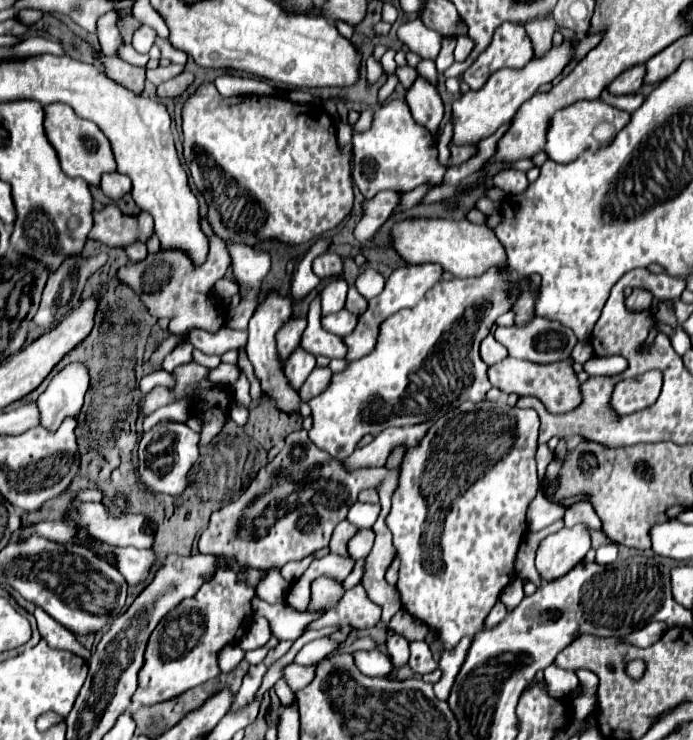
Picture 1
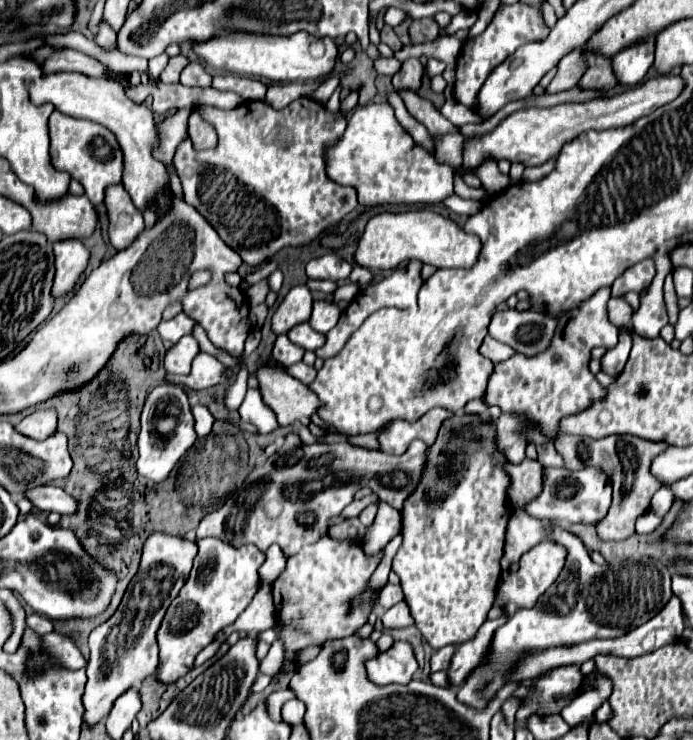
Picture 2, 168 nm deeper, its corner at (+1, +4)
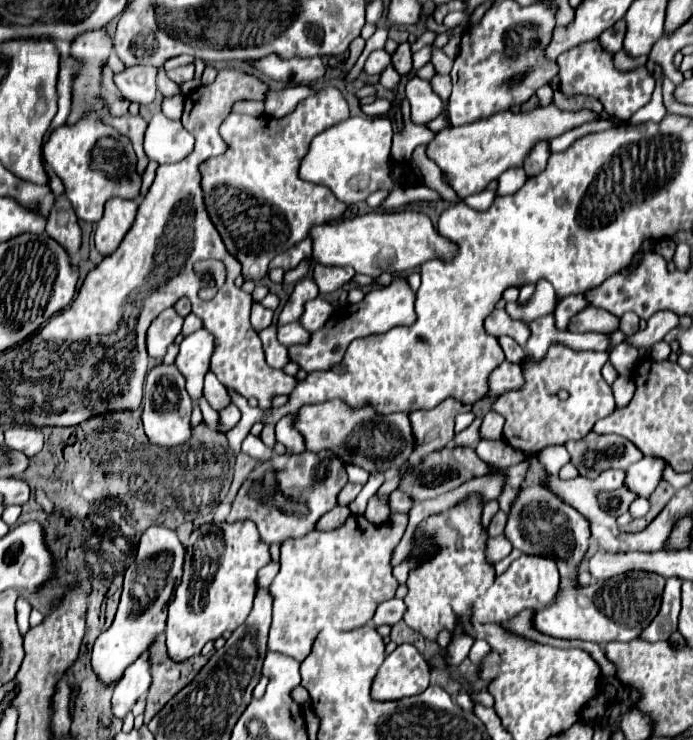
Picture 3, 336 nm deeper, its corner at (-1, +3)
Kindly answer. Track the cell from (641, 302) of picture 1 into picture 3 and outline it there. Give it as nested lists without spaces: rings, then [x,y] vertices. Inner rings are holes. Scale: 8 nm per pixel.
[[[595,306],[581,310],[569,322],[571,332],[613,332],[617,328],[619,328],[619,318],[615,318],[615,314],[607,314],[607,310],[599,310]]]

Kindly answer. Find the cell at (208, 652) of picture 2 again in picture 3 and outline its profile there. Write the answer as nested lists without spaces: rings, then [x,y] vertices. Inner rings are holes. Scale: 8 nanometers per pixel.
[[[151,526],[141,536],[137,546],[137,556],[125,570],[123,594],[121,594],[115,620],[111,628],[99,634],[93,646],[91,666],[103,686],[115,686],[123,676],[123,670],[127,670],[131,662],[147,654],[151,644],[165,630],[167,606],[183,574],[183,554],[185,554],[185,548],[177,538],[175,530],[169,530],[163,526]]]

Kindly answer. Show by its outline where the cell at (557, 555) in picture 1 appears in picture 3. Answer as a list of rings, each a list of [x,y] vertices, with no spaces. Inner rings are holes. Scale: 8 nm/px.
[[[521,554],[501,576],[495,578],[491,588],[485,592],[481,600],[477,600],[471,608],[471,618],[475,624],[485,622],[497,622],[513,618],[525,608],[539,610],[549,606],[555,600],[555,594],[559,590],[559,572],[551,558],[535,556],[535,554]]]

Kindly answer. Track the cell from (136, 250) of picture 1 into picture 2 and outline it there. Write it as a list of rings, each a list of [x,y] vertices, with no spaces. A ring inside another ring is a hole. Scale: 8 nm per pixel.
[[[123,185],[105,189],[105,207],[109,219],[109,243],[115,249],[125,249],[125,245],[131,245],[137,233],[145,229],[141,211],[133,205]]]

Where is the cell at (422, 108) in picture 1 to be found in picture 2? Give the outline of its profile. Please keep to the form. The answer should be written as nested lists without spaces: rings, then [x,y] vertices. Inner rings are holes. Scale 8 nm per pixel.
[[[407,59],[401,63],[401,69],[393,75],[393,87],[417,91],[421,87],[421,75],[423,75],[421,61],[419,59]]]

